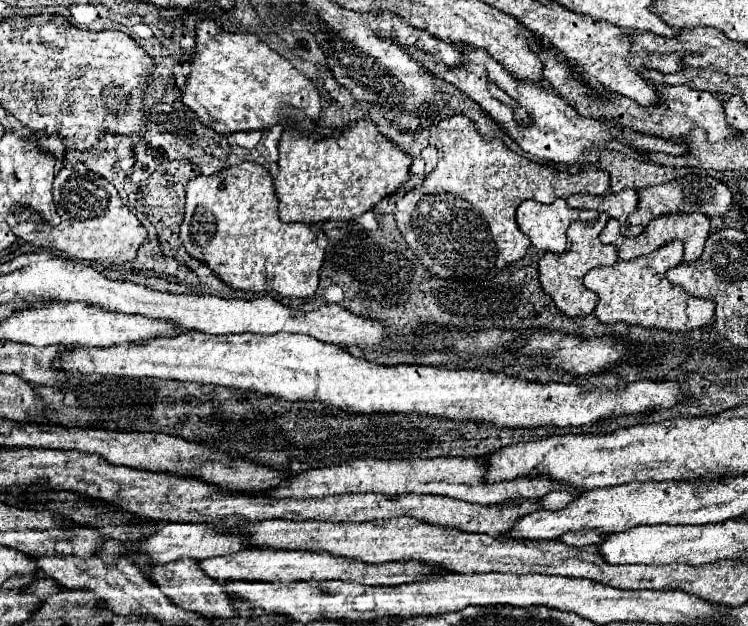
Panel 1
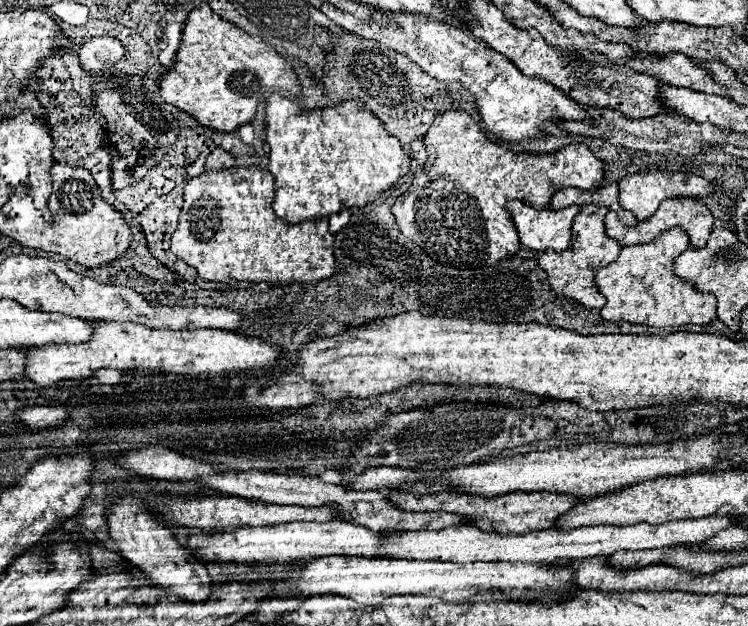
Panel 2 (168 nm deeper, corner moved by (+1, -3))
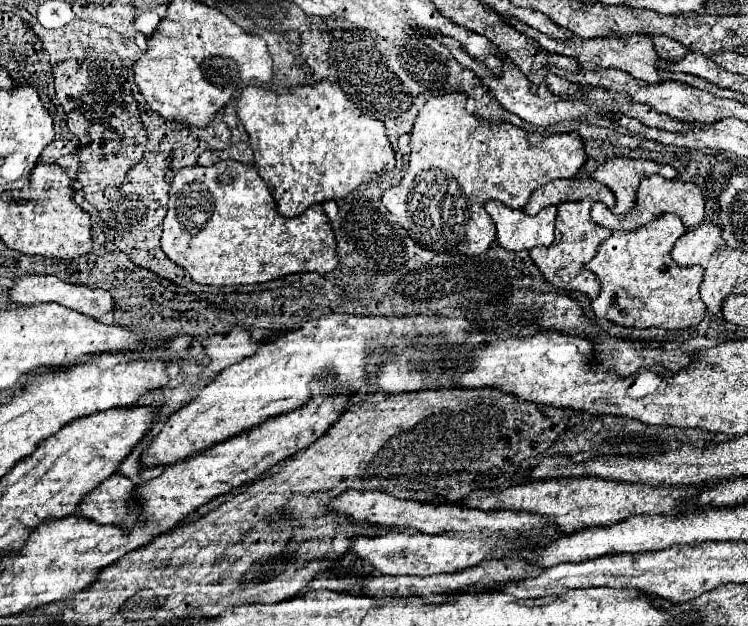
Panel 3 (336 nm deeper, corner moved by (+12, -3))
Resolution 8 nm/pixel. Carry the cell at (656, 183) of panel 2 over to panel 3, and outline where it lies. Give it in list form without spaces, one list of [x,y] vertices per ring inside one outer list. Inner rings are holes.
[[[614,157],[604,161],[594,173],[592,179],[604,183],[616,195],[616,205],[612,213],[624,215],[636,203],[636,187],[648,175],[662,175],[664,179],[674,179],[676,171],[670,165],[660,165],[648,159],[630,159],[630,157]]]

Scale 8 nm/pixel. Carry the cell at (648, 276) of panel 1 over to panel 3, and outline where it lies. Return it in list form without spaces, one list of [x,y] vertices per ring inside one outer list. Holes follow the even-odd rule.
[[[676,213],[658,215],[656,219],[652,219],[650,223],[642,225],[640,229],[634,229],[634,231],[612,231],[612,235],[600,243],[598,253],[588,263],[590,271],[598,277],[600,285],[602,285],[600,295],[592,301],[592,309],[594,309],[596,317],[608,319],[616,325],[638,327],[638,329],[646,329],[646,327],[686,329],[686,327],[698,325],[706,315],[706,305],[700,299],[700,283],[702,283],[704,269],[700,269],[698,265],[678,267],[678,263],[674,263],[674,259],[670,255],[670,251],[674,249],[674,243],[686,231],[688,229],[680,221],[680,217],[676,217]]]

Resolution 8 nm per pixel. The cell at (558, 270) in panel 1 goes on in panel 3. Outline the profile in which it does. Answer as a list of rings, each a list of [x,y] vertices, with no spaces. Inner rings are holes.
[[[592,199],[560,203],[558,217],[556,217],[556,235],[552,245],[532,249],[530,257],[536,263],[536,267],[542,271],[544,279],[552,283],[556,289],[580,291],[580,293],[586,293],[590,299],[594,299],[600,291],[600,283],[596,275],[586,269],[586,263],[596,255],[598,245],[610,235],[610,229],[590,221],[590,207],[592,207]]]

